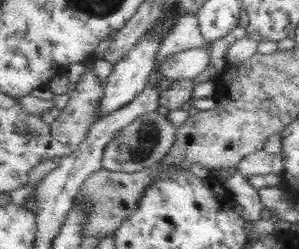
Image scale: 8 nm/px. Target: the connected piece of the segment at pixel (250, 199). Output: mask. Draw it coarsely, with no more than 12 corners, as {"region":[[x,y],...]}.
{"region":[[236,171],[224,185],[243,208],[249,224],[261,220],[265,206],[258,189]]}

